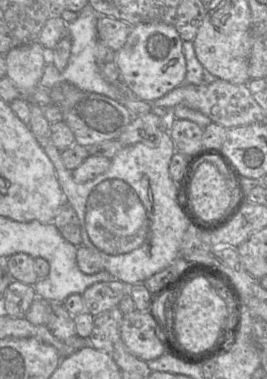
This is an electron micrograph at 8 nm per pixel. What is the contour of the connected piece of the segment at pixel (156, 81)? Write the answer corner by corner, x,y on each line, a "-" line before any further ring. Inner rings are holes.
140,23
132,26
124,46
116,52
116,64
122,82
136,98
153,102
183,84
186,61
183,40
173,24

